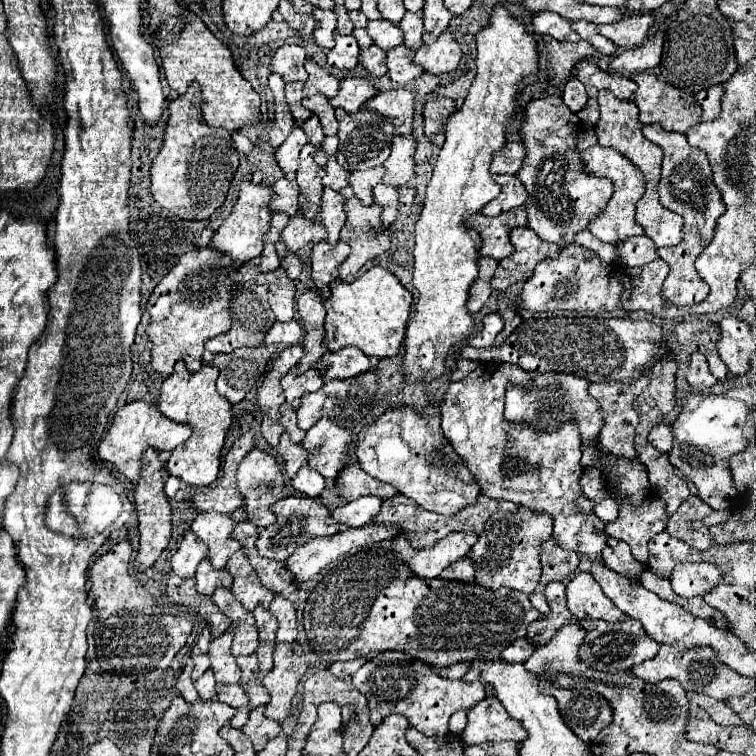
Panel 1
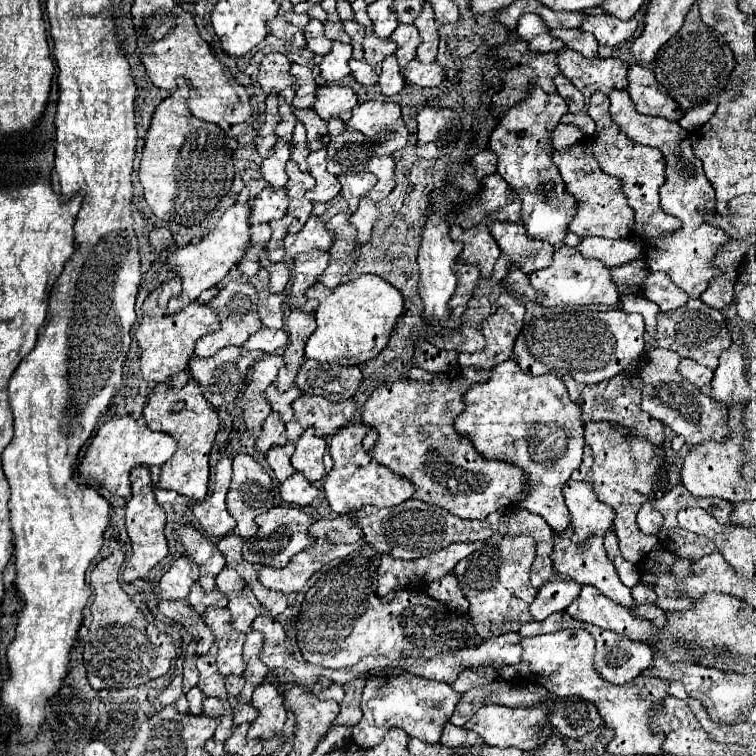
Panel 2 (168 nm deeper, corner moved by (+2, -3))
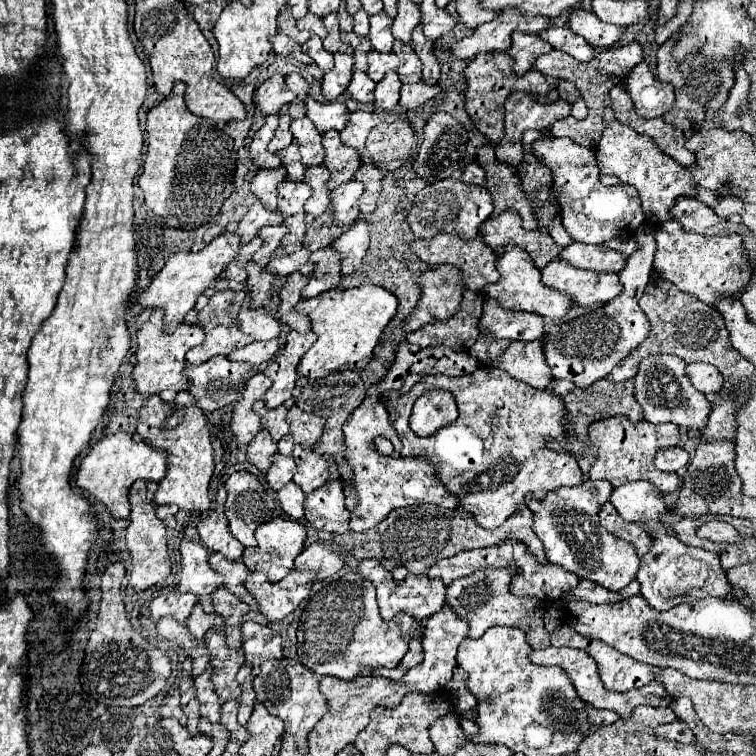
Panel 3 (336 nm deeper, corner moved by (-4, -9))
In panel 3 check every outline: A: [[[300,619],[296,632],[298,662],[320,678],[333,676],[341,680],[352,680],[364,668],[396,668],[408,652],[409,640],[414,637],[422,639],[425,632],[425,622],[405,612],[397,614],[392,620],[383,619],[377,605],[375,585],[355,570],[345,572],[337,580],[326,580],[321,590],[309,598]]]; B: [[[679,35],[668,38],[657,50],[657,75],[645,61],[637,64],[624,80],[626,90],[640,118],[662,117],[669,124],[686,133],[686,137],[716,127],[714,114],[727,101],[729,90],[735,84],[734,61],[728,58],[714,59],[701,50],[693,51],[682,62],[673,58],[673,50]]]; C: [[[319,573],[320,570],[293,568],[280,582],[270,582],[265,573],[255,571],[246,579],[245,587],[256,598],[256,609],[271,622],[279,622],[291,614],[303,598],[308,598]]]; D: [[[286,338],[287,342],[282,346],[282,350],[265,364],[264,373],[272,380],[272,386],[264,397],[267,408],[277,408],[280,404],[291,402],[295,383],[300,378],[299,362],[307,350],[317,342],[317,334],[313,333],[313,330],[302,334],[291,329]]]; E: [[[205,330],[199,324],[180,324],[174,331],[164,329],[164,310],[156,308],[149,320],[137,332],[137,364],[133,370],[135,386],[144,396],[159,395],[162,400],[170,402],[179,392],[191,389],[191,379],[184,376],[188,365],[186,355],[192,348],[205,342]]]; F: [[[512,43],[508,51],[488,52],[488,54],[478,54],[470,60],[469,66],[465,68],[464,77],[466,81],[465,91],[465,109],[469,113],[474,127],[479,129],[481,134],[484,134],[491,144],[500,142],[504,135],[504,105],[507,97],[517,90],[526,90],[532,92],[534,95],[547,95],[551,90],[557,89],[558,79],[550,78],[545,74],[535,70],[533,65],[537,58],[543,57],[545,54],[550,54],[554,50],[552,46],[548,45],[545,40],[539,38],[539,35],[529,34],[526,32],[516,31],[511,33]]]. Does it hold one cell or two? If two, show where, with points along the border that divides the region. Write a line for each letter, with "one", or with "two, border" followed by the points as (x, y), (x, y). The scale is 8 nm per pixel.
A: one
B: two, border (655, 76), (672, 86), (675, 98), (670, 110), (661, 116)
C: one
D: one
E: one
F: two, border (508, 50), (513, 59), (512, 69), (515, 72), (519, 74), (532, 68)

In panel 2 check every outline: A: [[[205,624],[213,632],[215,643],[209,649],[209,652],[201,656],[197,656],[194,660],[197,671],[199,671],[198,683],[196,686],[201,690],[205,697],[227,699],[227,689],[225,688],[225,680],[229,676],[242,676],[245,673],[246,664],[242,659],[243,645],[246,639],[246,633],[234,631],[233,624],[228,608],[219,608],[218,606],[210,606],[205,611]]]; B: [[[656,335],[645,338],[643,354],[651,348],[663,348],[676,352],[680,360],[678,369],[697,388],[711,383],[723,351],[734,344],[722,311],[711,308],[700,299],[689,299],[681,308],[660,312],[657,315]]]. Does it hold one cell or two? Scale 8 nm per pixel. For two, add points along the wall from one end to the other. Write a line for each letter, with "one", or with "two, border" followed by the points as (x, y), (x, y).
A: two, border (215, 643), (217, 648), (215, 657), (216, 671), (225, 679)
B: two, border (681, 358), (689, 357), (713, 370)

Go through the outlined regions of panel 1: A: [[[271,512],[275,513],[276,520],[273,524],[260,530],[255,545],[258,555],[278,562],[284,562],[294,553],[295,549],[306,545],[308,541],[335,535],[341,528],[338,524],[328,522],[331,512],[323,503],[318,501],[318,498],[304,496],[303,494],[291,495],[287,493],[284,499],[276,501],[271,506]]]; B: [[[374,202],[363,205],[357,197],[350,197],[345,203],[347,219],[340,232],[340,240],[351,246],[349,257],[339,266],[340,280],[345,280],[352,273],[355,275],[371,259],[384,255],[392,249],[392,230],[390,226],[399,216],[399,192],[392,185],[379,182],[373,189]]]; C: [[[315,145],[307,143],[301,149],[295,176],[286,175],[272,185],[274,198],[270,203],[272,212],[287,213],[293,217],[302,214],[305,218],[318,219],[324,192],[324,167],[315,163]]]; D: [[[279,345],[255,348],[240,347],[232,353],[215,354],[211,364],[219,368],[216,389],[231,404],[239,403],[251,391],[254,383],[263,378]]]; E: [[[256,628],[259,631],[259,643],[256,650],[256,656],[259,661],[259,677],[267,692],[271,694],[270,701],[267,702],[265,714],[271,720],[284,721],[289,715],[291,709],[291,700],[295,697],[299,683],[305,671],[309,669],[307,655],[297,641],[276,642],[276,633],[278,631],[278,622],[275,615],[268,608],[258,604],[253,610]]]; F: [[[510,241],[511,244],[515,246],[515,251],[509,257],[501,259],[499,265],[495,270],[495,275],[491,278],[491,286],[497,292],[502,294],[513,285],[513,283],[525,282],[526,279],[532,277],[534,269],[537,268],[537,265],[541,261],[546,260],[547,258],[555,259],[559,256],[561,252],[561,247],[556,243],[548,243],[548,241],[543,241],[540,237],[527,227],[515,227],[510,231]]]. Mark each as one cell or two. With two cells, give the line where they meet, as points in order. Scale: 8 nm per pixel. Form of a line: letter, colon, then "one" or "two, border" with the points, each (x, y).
A: one
B: two, border (374, 203), (381, 209), (382, 223), (389, 227)
C: two, border (294, 176), (299, 187), (299, 212)
D: one
E: two, border (276, 642), (272, 651), (272, 666), (261, 678)
F: one

